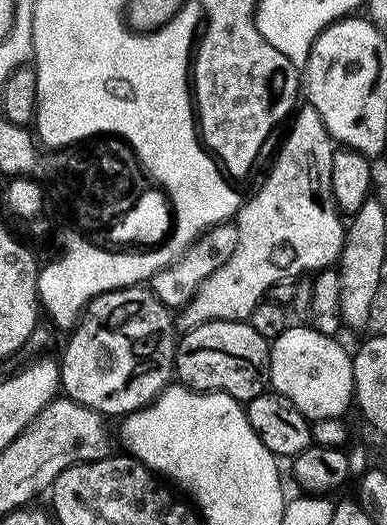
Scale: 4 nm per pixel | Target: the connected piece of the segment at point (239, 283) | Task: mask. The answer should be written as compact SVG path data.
M305 104L292 115L293 127L265 178L265 183L241 205L235 225L239 244L231 252L231 260L223 264L195 292L189 303L182 306L175 322L182 331L194 330L202 322L243 322L251 316L251 308L266 297L268 289L277 282L296 280L318 270L328 270L340 259L345 246L346 223L337 209L331 192L331 156L335 149L332 136L327 132L319 112Z

